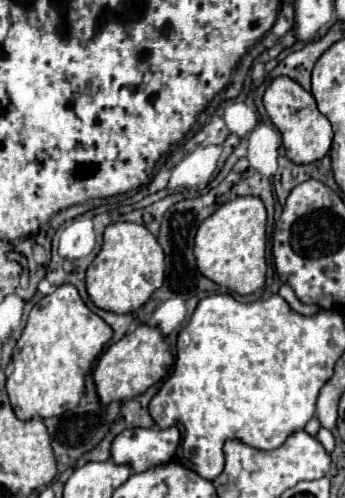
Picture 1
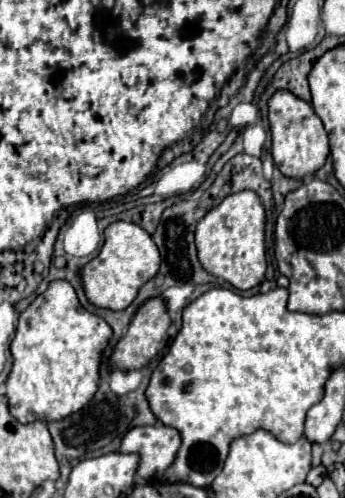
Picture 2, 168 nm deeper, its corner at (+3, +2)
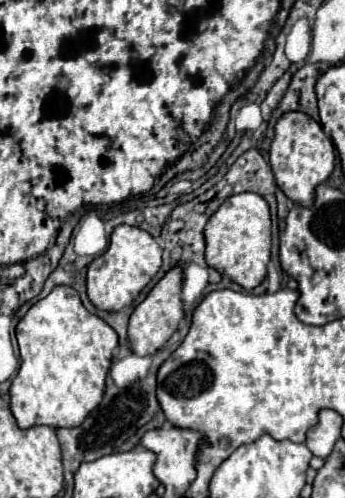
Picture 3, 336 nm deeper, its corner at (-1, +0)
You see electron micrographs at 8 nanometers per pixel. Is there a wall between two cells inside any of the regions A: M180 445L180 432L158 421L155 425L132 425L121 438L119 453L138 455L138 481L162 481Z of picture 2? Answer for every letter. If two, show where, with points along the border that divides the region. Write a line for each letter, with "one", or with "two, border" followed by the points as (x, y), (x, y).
A: one

